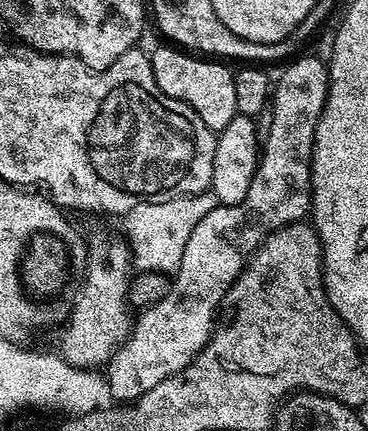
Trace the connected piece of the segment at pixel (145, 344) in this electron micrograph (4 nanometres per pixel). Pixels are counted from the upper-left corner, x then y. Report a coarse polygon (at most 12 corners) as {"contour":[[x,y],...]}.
{"contour":[[329,68],[275,78],[247,196],[187,239],[169,291],[107,363],[137,401],[209,342],[225,294],[268,234],[313,204]]}

